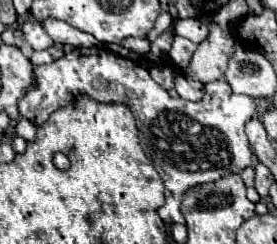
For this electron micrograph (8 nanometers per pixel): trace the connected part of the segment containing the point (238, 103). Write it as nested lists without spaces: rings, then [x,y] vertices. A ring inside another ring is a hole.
[[[105,47],[73,49],[71,53],[63,55],[61,59],[57,59],[49,65],[35,67],[35,79],[37,79],[37,85],[33,89],[29,89],[29,95],[25,95],[25,99],[19,103],[19,113],[27,121],[31,121],[35,127],[41,127],[53,111],[69,105],[75,95],[85,95],[97,103],[121,103],[131,109],[133,117],[143,123],[143,125],[137,125],[139,139],[143,141],[141,145],[143,145],[145,153],[151,157],[153,167],[159,171],[159,175],[165,183],[165,189],[167,189],[165,191],[165,205],[157,209],[159,217],[163,221],[167,221],[167,225],[185,223],[185,217],[181,215],[179,205],[181,205],[183,193],[189,187],[217,181],[217,179],[231,175],[231,173],[241,173],[245,167],[251,165],[253,153],[251,153],[251,147],[249,147],[249,141],[245,135],[245,123],[255,113],[255,101],[249,99],[247,95],[235,95],[225,79],[213,81],[211,83],[211,97],[205,95],[203,101],[199,101],[199,103],[191,103],[181,97],[173,99],[173,97],[169,97],[169,93],[165,89],[157,87],[157,83],[153,83],[153,79],[149,79],[149,71],[145,67],[137,65],[131,59],[113,55]]]

